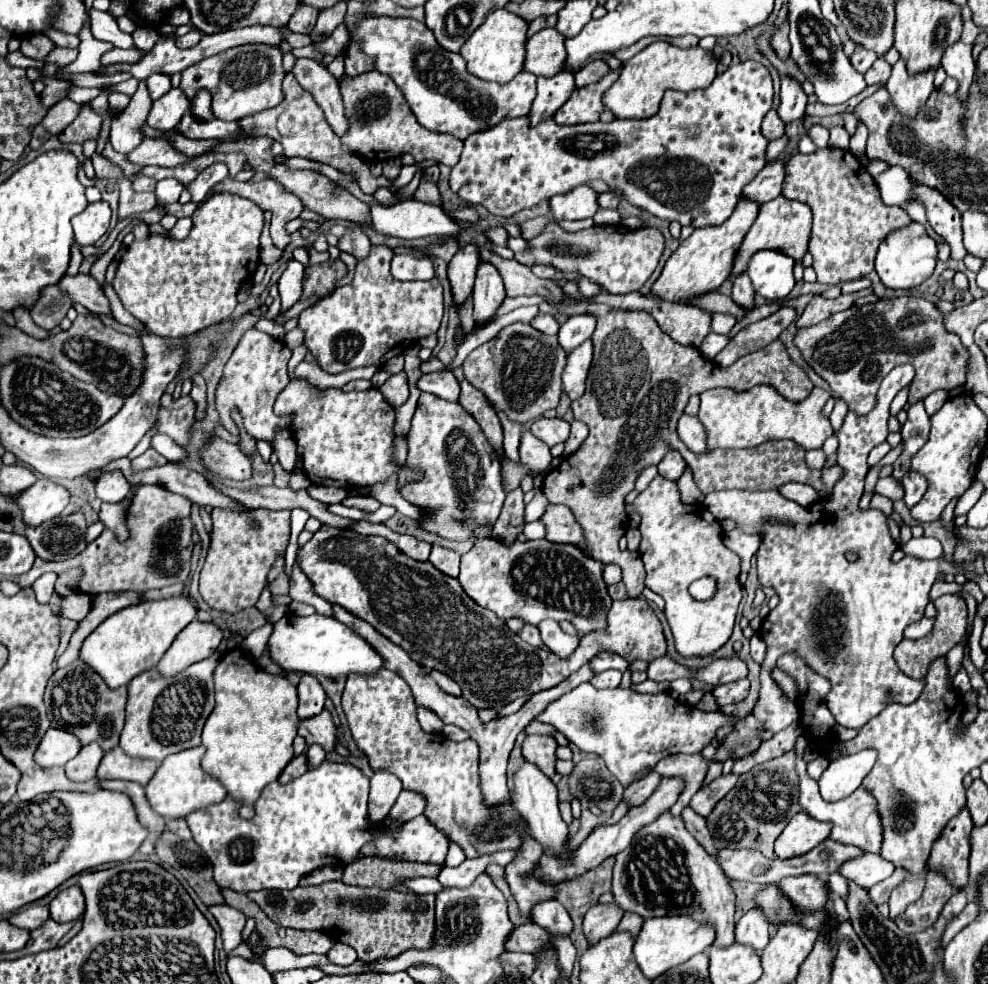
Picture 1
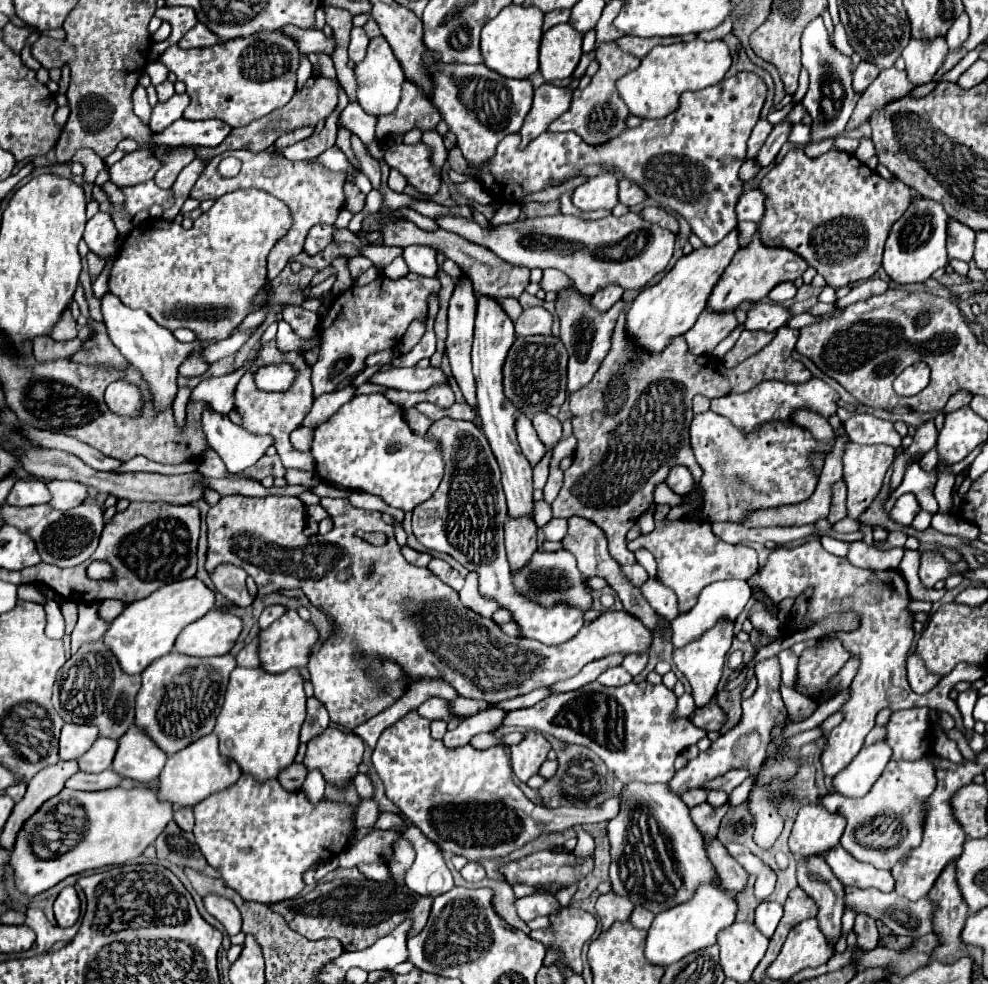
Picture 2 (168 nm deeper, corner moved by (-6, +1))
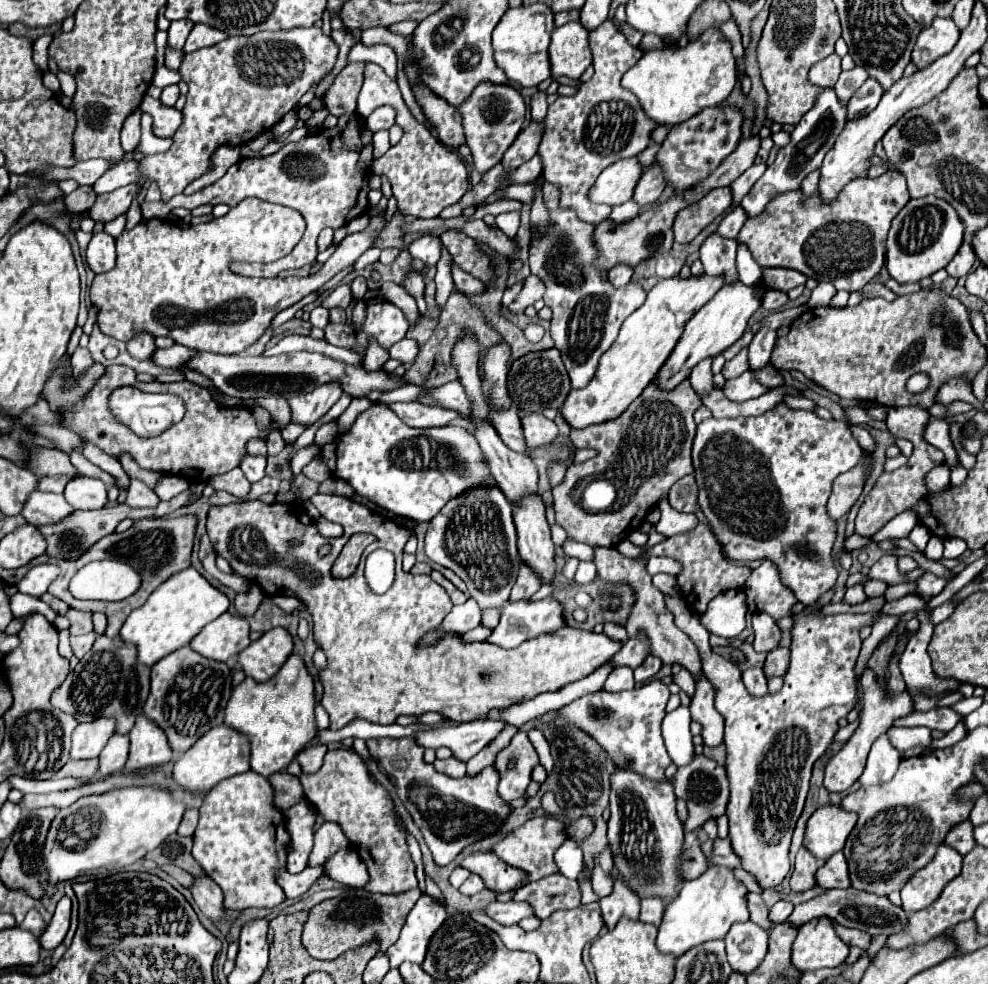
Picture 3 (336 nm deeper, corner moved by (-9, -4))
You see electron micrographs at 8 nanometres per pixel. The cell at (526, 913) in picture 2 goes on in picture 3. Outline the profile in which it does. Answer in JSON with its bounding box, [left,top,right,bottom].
[484,901,532,925]

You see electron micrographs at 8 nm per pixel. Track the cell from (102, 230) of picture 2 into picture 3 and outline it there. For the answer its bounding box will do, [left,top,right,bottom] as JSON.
[86,231,116,273]

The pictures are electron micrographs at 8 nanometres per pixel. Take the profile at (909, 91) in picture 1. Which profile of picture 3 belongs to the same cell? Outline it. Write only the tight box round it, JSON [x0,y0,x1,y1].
[912,17,960,69]

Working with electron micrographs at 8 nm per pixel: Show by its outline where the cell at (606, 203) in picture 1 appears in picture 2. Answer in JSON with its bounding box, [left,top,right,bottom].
[619,178,647,208]

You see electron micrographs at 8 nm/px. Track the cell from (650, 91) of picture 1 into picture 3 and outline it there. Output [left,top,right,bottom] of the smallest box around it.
[622,27,736,125]

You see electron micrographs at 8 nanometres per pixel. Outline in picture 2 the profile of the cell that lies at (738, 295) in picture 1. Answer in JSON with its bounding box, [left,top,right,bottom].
[745,302,789,330]

